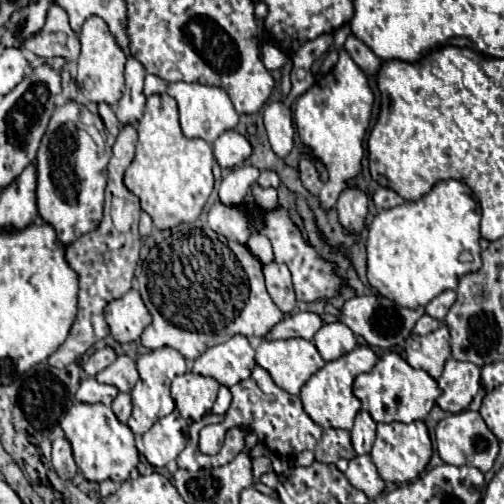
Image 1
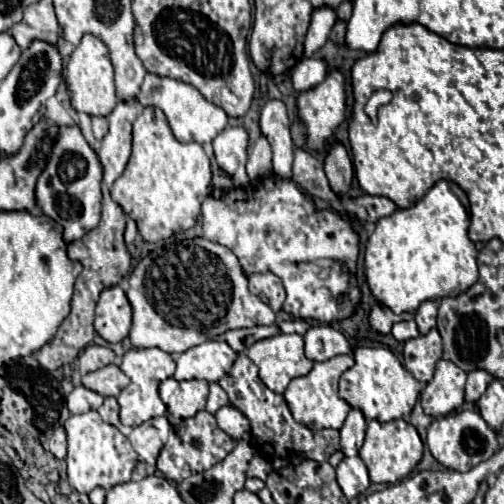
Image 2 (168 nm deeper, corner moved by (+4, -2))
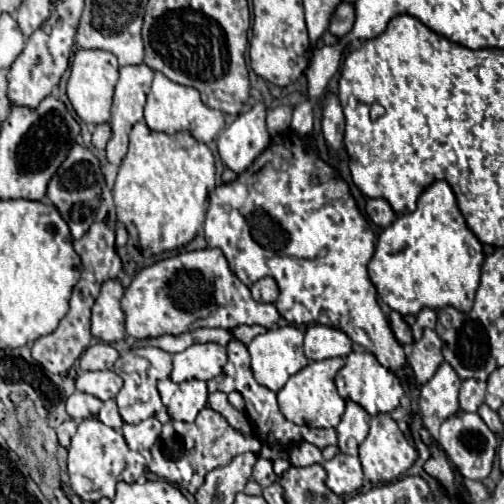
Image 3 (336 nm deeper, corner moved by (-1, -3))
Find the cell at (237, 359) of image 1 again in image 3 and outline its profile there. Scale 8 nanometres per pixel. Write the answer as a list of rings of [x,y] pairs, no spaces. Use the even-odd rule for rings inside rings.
[[[195,343],[181,353],[173,355],[171,381],[183,383],[189,379],[209,381],[217,377],[227,363],[227,349],[217,343]]]

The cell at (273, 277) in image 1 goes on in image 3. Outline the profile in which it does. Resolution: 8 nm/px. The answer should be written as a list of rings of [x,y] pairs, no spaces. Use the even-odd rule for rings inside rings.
[[[263,277],[263,279],[259,279],[251,285],[251,295],[253,295],[255,301],[275,303],[277,295],[279,295],[279,289],[277,289],[277,283],[271,277]]]

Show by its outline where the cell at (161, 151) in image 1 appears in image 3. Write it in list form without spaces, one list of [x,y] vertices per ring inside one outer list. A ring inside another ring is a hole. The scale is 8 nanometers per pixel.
[[[137,123],[133,127],[129,133],[129,151],[119,165],[119,173],[113,185],[113,201],[117,207],[117,221],[127,227],[129,239],[145,257],[179,249],[195,239],[203,227],[207,197],[211,189],[215,189],[215,159],[205,143],[197,141],[187,131],[169,135],[151,131],[145,123]]]

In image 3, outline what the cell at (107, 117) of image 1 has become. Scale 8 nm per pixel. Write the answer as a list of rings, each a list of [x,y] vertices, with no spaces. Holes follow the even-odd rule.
[[[109,123],[97,125],[95,131],[93,131],[93,147],[105,149],[105,145],[107,145],[109,139],[111,139],[111,127],[109,127]]]

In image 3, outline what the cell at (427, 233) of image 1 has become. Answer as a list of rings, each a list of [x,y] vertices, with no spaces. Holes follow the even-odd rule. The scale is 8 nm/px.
[[[433,181],[419,197],[417,209],[409,215],[401,215],[395,219],[393,225],[389,225],[381,235],[375,245],[375,255],[369,261],[369,277],[373,285],[377,287],[377,293],[383,303],[387,303],[393,311],[405,315],[417,315],[423,307],[429,309],[441,309],[441,307],[455,307],[461,313],[469,313],[475,291],[479,287],[479,275],[481,275],[481,265],[485,261],[483,255],[483,245],[471,233],[467,227],[463,215],[459,213],[457,199],[447,185],[447,181]]]

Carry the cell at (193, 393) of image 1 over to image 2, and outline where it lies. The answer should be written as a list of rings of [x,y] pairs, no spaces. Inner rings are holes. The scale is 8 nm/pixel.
[[[168,378],[160,384],[160,398],[166,404],[172,418],[176,420],[192,418],[206,406],[208,382],[206,380],[178,382],[174,378]]]

